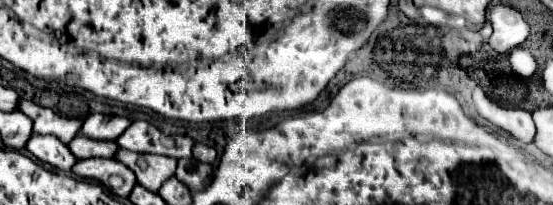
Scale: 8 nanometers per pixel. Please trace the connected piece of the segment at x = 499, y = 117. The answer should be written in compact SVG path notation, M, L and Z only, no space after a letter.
M475 87L473 103L475 103L475 109L481 117L485 117L493 125L501 127L503 131L507 131L513 139L523 141L523 143L533 143L537 129L533 125L533 117L529 111L525 111L525 109L503 109L497 103L489 101L487 95L481 91L481 87Z

